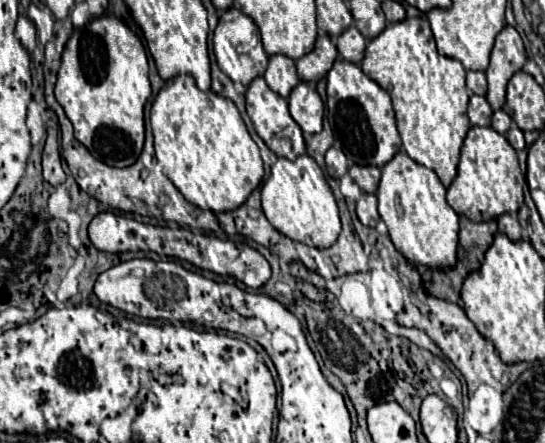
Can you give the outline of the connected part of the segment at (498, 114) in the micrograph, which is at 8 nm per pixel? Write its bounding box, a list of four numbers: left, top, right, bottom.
[492,110,512,134]

